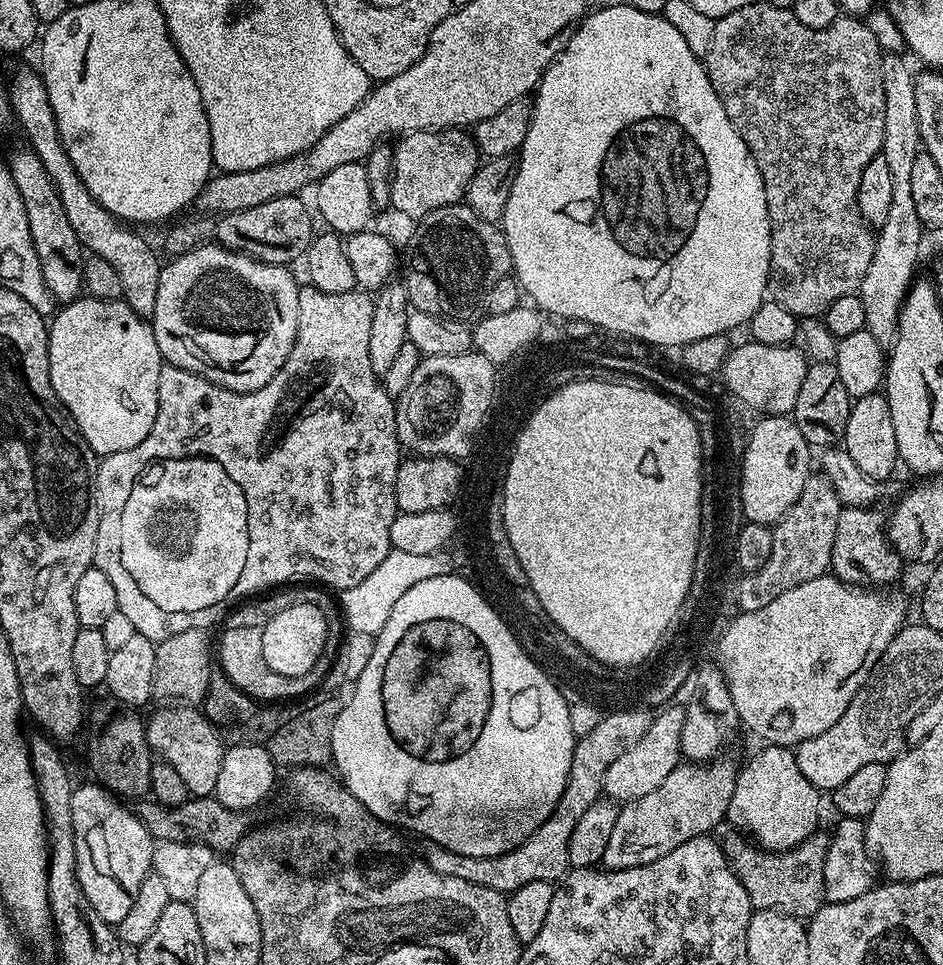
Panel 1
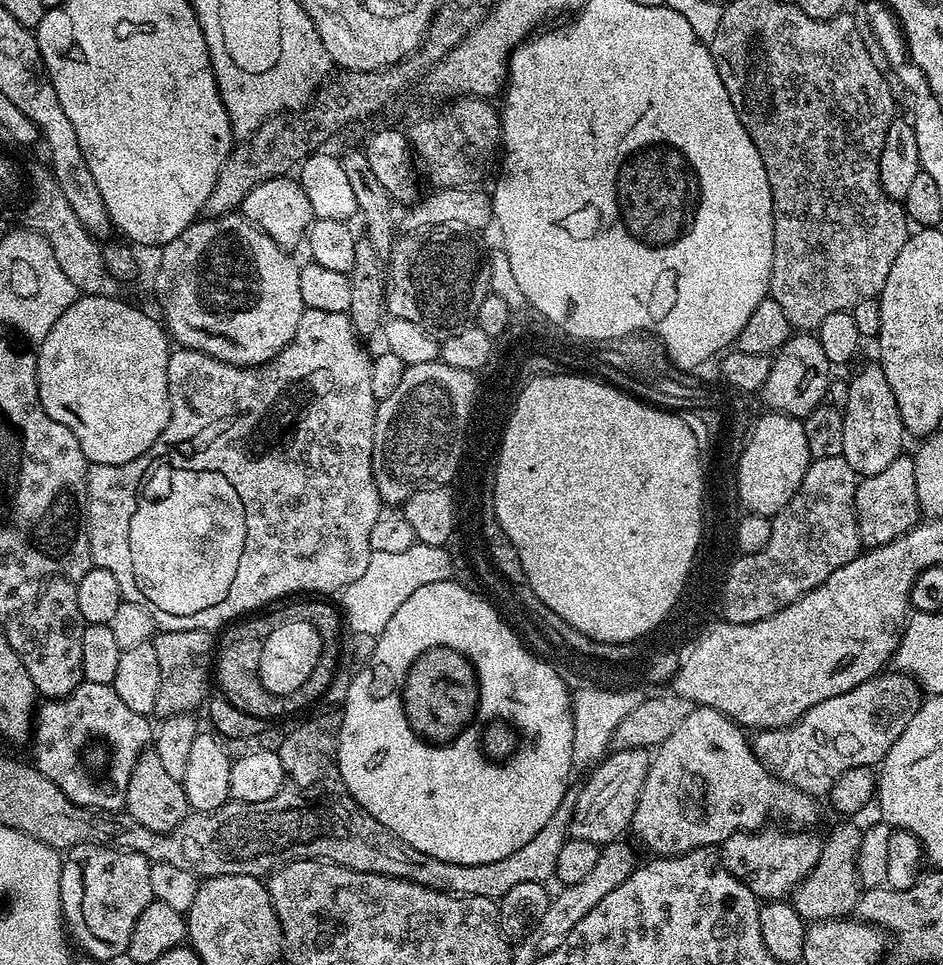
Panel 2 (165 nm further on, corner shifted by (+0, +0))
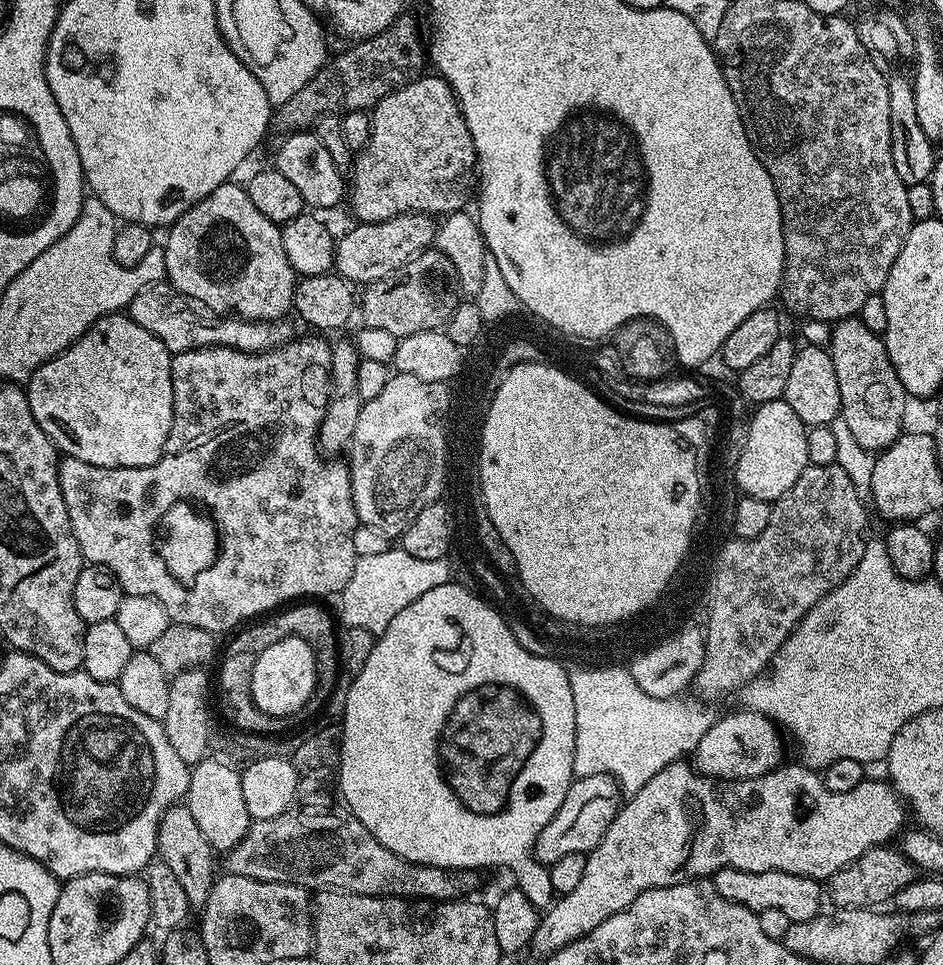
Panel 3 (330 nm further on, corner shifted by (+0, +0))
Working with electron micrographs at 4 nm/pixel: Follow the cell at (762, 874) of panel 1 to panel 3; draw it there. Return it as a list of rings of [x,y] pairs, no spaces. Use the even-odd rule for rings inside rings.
[[[881,846],[866,850],[862,858],[847,864],[842,870],[838,870],[826,881],[826,896],[833,900],[837,909],[844,908],[871,908],[879,909],[887,902],[895,901],[896,895],[910,882],[918,879],[918,869],[910,858],[906,858],[904,853],[896,846]]]

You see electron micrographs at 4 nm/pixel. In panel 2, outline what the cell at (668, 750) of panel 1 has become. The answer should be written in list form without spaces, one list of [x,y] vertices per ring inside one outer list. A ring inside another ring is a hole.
[[[617,748],[609,751],[591,769],[588,781],[575,793],[576,814],[568,827],[571,839],[606,845],[619,841],[632,827],[638,798],[642,794],[642,782],[646,782],[650,756],[642,748]]]

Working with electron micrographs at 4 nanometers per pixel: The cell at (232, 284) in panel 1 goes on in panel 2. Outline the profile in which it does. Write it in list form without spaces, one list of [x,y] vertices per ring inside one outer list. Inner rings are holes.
[[[243,215],[197,219],[159,252],[156,296],[164,307],[162,323],[179,347],[210,354],[239,368],[254,368],[273,360],[294,338],[305,309],[298,286],[300,264],[289,249],[280,248],[274,238],[255,228]]]

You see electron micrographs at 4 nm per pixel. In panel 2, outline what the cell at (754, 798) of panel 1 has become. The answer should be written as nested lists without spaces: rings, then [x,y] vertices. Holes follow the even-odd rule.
[[[765,826],[754,832],[735,832],[718,848],[720,861],[726,870],[730,870],[730,874],[742,881],[756,897],[768,902],[787,897],[796,885],[802,883],[818,862],[818,854],[822,854],[824,845],[823,839],[815,836],[815,831],[793,834],[783,827],[772,827]]]

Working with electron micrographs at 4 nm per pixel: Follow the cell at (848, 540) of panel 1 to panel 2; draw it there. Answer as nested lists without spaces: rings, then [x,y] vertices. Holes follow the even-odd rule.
[[[901,454],[879,474],[863,477],[856,486],[856,521],[860,543],[865,549],[877,548],[894,542],[902,534],[909,532],[921,519],[922,513],[916,483],[914,482],[914,462],[912,456]]]

